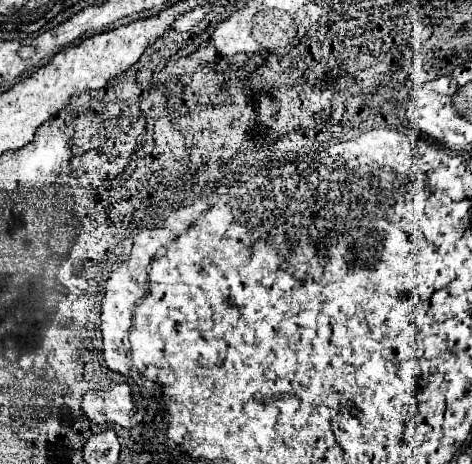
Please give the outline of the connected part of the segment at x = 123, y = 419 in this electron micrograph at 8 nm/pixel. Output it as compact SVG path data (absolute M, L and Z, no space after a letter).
M119 383L111 389L89 391L83 397L83 411L93 423L117 423L121 427L135 427L141 419L137 415L137 401L131 395L129 383Z

